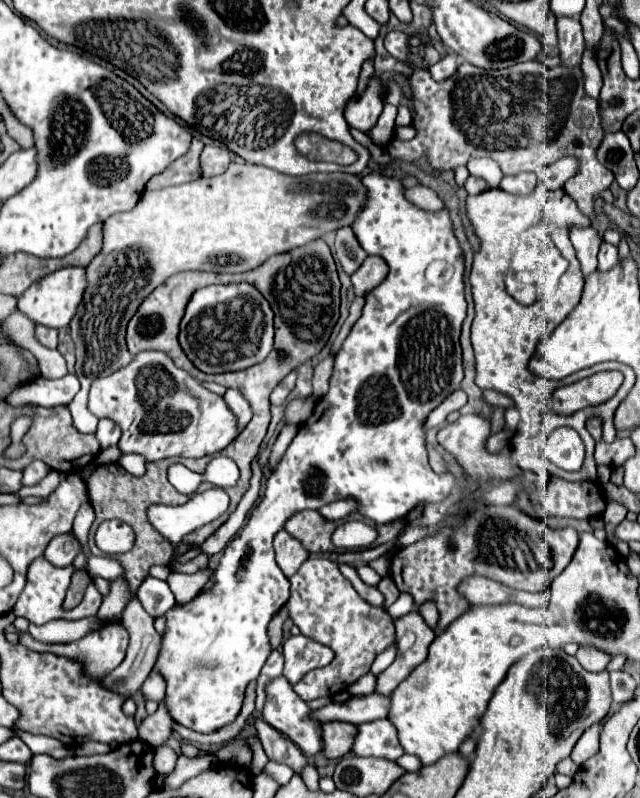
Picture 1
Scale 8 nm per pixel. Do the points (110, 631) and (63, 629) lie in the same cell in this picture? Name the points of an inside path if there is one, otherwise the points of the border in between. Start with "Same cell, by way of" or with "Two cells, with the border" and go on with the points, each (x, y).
Two cells, with the border (27, 632), (35, 640), (45, 644), (75, 642), (75, 640), (80, 640), (85, 634), (88, 634), (88, 631), (101, 628), (101, 622)

